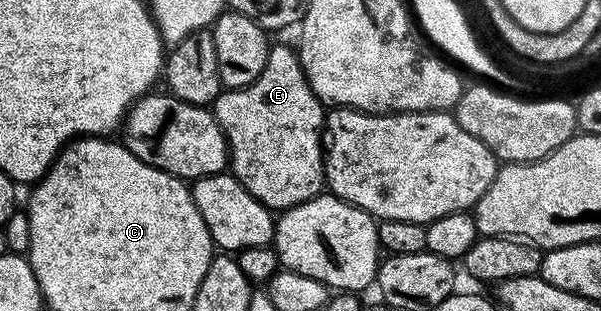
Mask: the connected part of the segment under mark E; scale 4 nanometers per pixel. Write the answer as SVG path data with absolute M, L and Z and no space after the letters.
M275 43L260 78L243 88L223 91L212 111L230 146L228 164L233 176L263 206L294 208L323 191L327 109L312 90L295 49Z

